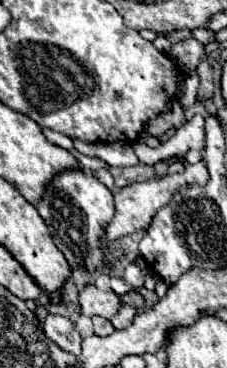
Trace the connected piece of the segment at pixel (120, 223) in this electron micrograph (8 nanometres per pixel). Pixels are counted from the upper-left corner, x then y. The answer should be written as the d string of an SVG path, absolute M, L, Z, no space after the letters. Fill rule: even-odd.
M200 160L198 164L188 164L182 172L176 172L176 174L166 174L162 178L154 178L154 180L146 180L146 182L140 182L140 184L130 184L126 188L122 188L122 192L114 194L114 206L116 206L116 216L114 220L108 224L106 228L106 234L104 234L104 240L108 242L114 242L122 236L128 236L128 234L134 234L138 230L146 230L150 226L150 222L154 220L154 214L166 206L170 202L170 198L182 190L182 186L204 186L208 182L208 168L206 168L206 162Z

